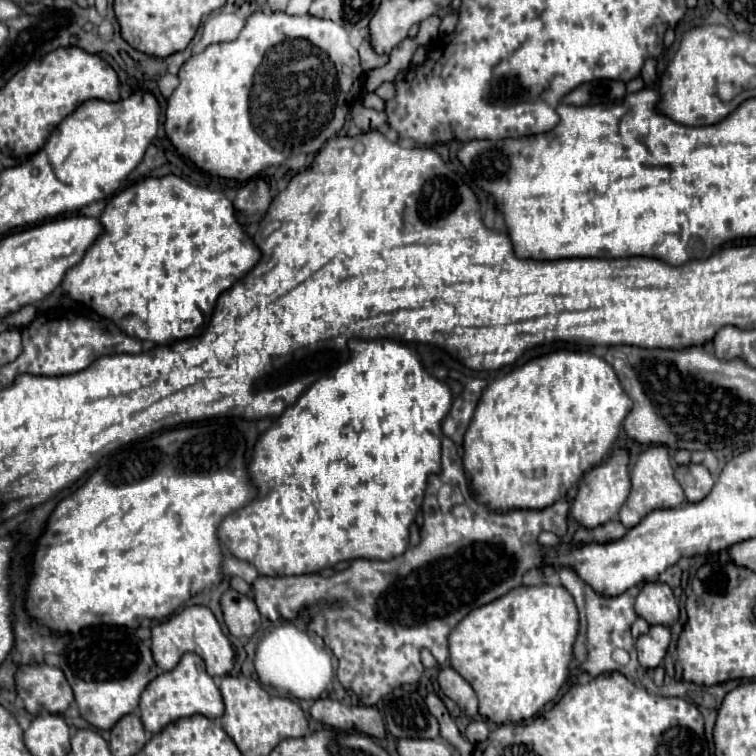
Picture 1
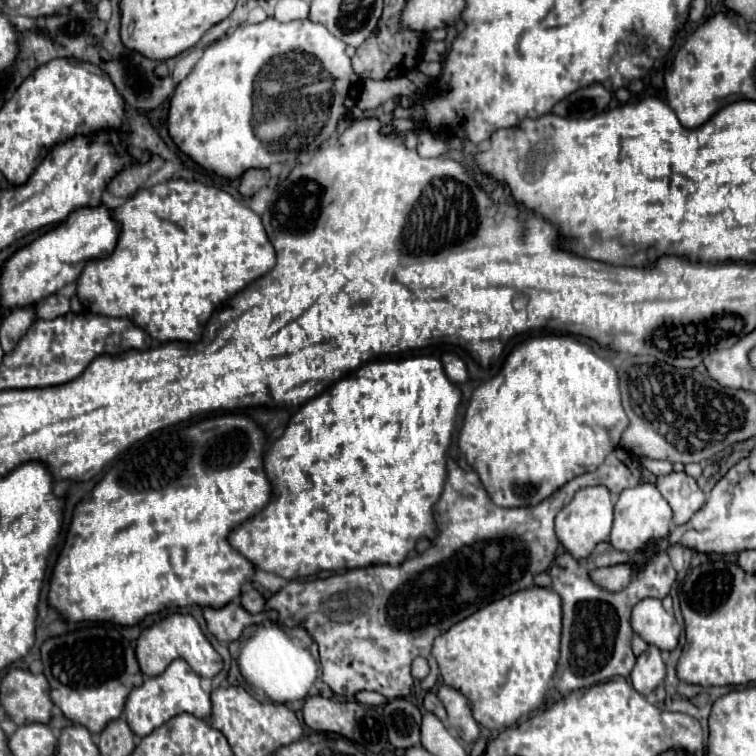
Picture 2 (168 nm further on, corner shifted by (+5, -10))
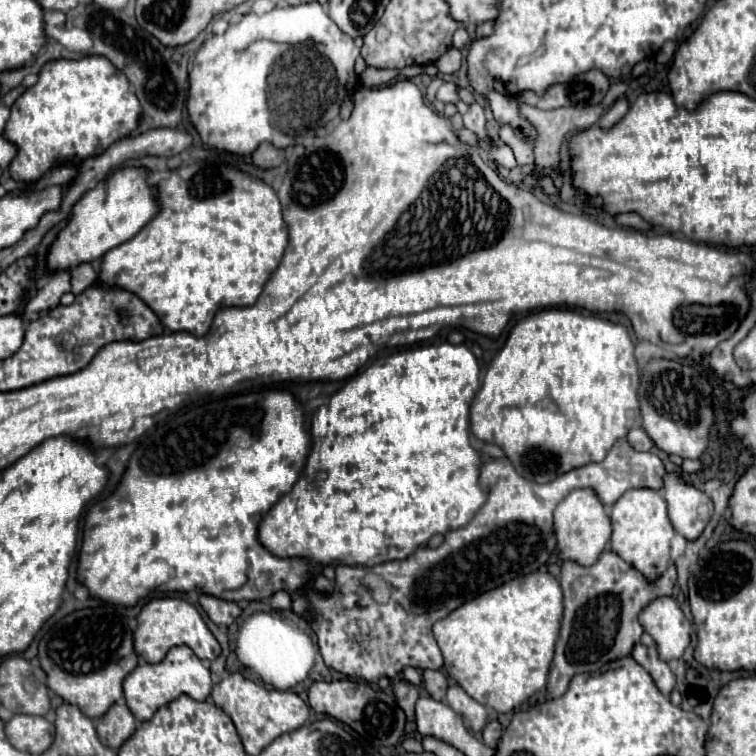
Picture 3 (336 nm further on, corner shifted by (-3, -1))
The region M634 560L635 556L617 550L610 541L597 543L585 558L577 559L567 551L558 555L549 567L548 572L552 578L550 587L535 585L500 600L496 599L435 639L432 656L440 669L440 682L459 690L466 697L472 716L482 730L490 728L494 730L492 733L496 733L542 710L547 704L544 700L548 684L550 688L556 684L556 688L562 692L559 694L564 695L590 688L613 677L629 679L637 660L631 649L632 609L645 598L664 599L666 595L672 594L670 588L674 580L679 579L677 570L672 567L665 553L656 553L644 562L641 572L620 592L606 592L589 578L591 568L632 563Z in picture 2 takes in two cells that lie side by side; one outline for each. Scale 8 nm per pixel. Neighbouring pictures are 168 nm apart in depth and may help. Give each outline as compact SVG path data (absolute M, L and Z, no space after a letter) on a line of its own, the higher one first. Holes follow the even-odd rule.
M610 541L597 543L594 550L585 558L577 559L575 555L564 552L561 556L555 557L551 567L549 567L549 575L551 580L551 589L560 595L563 610L563 627L561 634L561 654L558 659L557 670L554 674L552 686L560 690L560 695L564 695L578 689L590 688L601 682L608 681L613 677L624 677L629 679L630 674L636 664L637 657L631 649L631 612L634 606L645 600L645 598L664 599L668 594L672 594L672 584L676 578L679 579L677 570L670 564L670 558L665 553L656 553L643 564L640 573L632 578L632 582L627 588L620 592L606 592L602 588L596 586L592 579L589 578L589 570L594 567L613 566L620 563L632 563L635 556L627 554L621 550L617 550Z
M532 586L519 592L509 594L508 597L501 598L484 606L472 616L467 616L463 621L456 623L451 629L444 632L437 637L433 642L432 656L434 656L440 669L440 682L452 686L452 688L459 690L464 695L468 702L468 707L472 711L472 716L476 720L479 727L486 731L485 728L494 730L492 733L502 731L503 729L517 725L523 718L538 712L546 706L546 692L548 692L548 684L551 688L554 674L557 670L558 659L561 654L561 634L563 627L563 610L560 595L556 594L551 587L542 588L540 586Z

